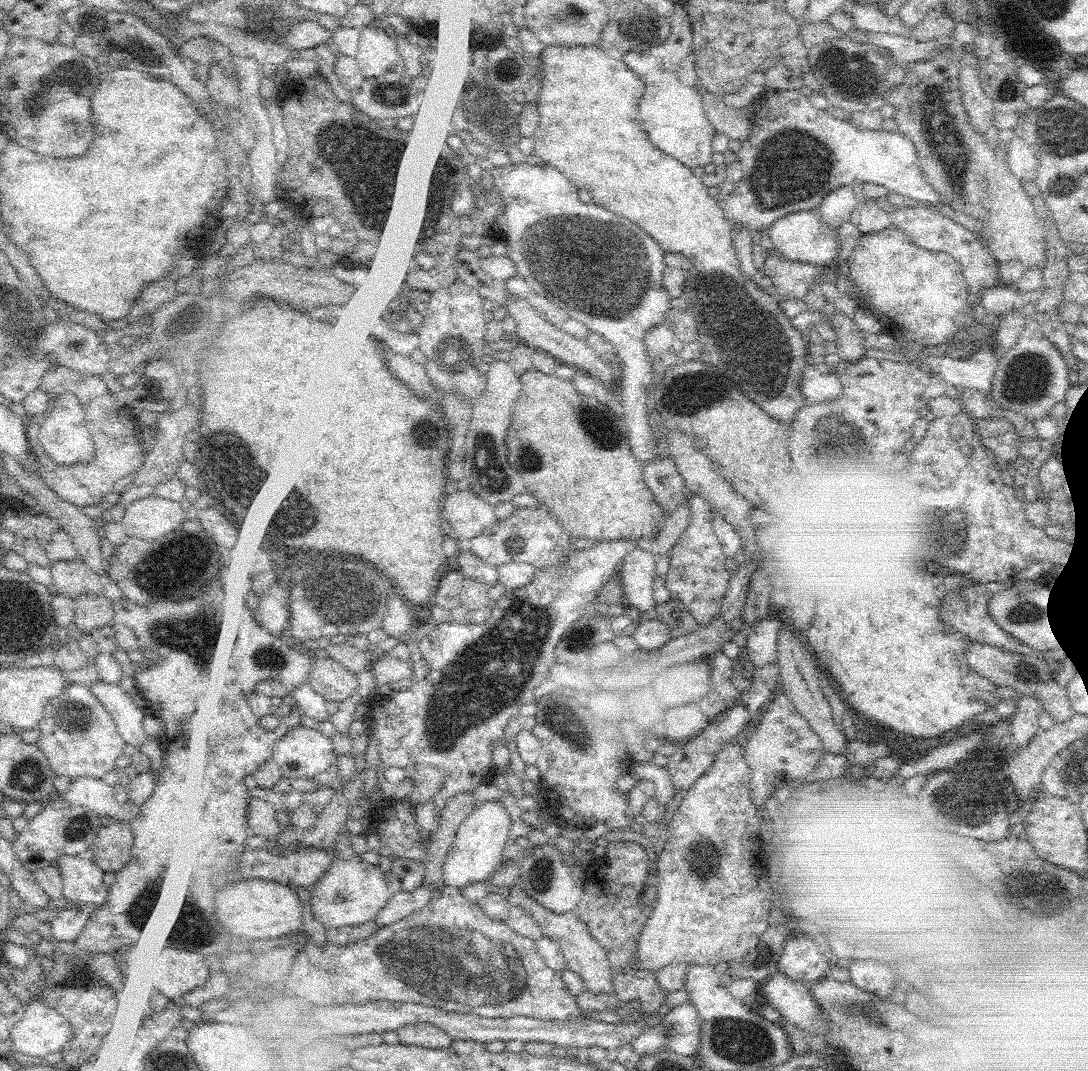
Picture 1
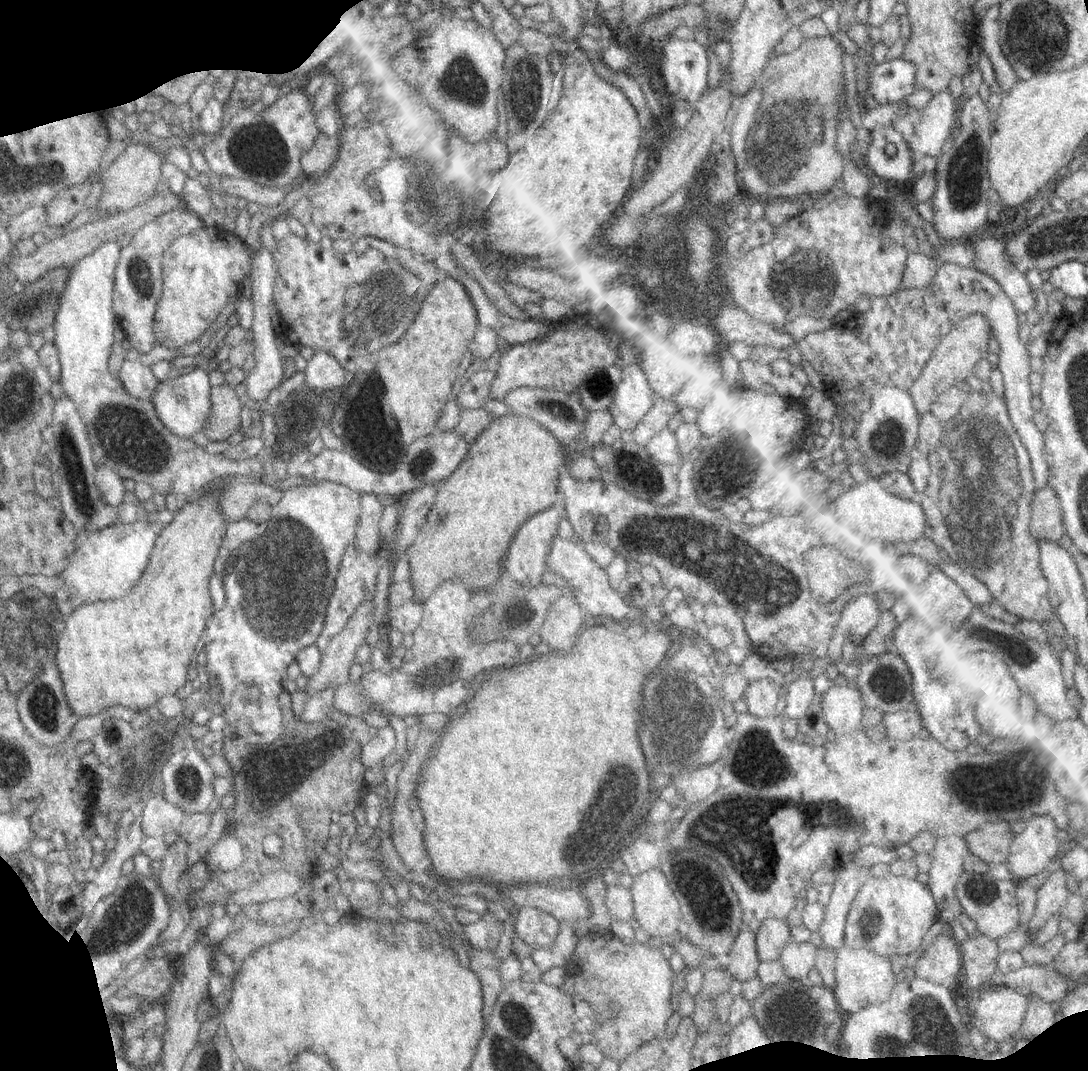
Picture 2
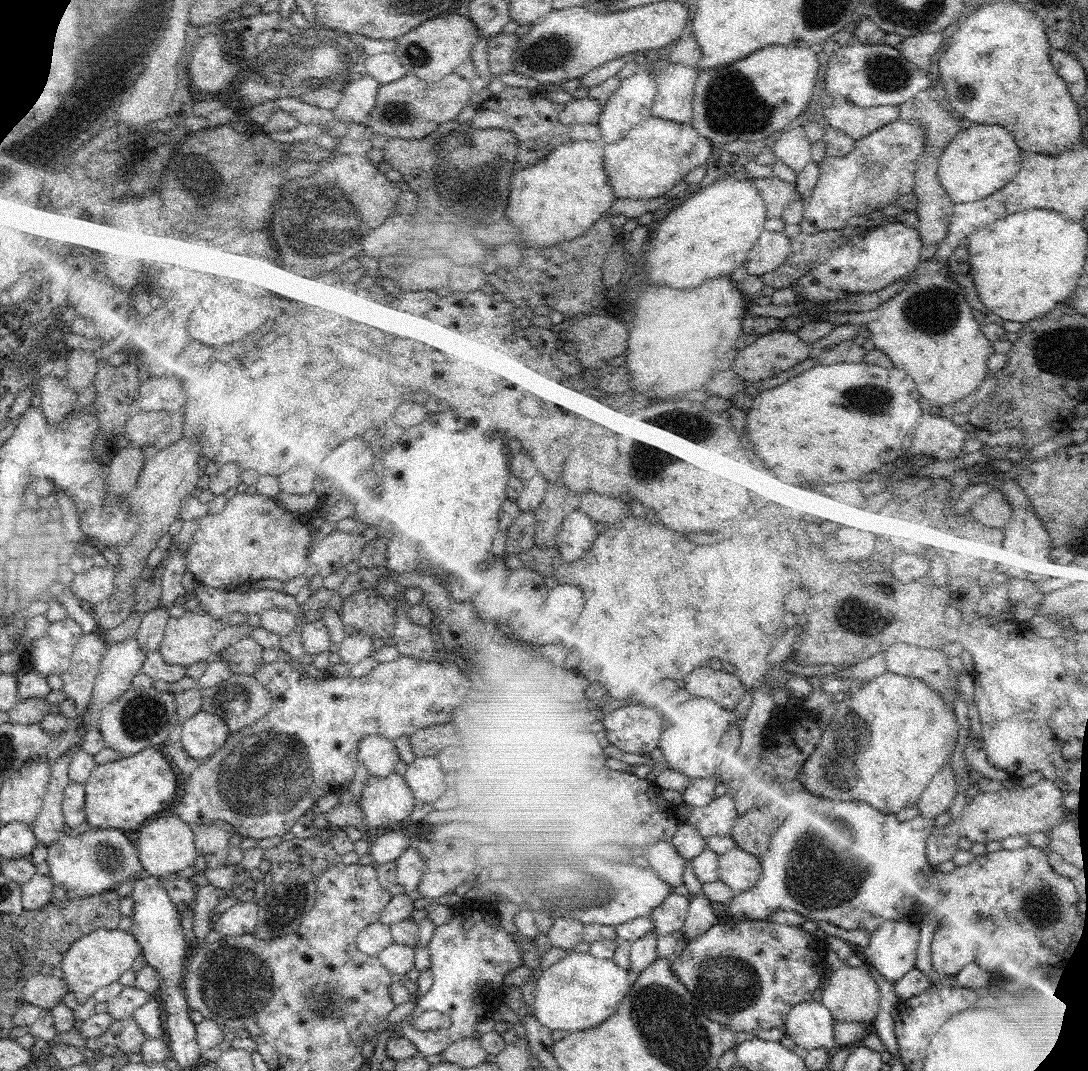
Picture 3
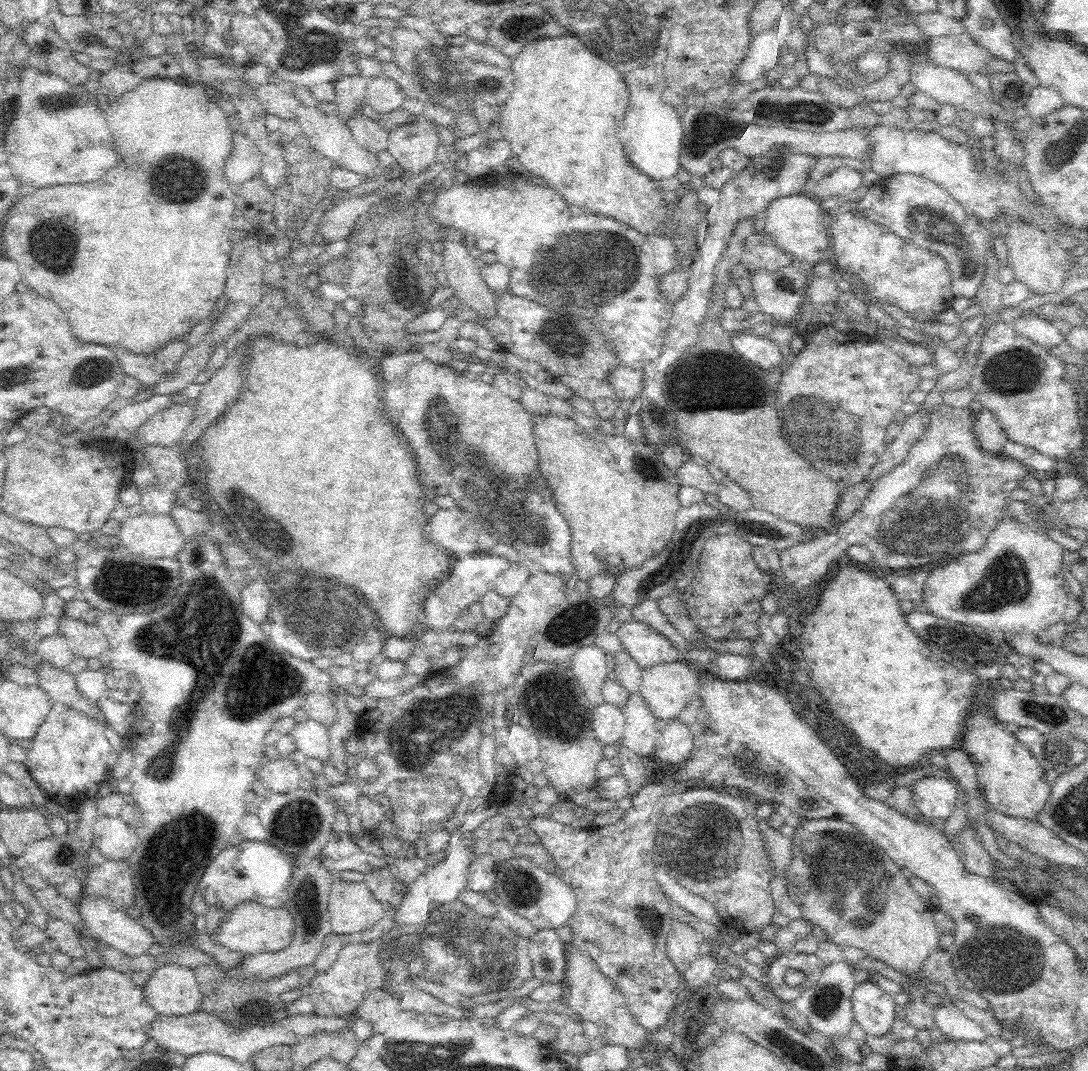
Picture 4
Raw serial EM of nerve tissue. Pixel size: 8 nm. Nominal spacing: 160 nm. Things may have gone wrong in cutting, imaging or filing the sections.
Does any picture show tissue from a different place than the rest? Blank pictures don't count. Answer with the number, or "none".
3

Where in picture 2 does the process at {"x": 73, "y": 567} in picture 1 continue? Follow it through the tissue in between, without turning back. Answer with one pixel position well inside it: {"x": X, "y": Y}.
{"x": 744, "y": 963}

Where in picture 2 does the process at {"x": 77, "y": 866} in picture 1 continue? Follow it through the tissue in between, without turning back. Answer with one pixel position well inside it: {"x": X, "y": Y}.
{"x": 1031, "y": 852}

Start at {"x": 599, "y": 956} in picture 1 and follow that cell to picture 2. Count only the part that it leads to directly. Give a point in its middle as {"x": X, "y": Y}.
{"x": 972, "y": 339}

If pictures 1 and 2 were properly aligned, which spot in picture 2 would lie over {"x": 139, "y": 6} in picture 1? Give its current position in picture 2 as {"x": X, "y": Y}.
{"x": 168, "y": 1059}

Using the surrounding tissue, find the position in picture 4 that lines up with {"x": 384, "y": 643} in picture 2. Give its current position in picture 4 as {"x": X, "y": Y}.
{"x": 484, "y": 351}

